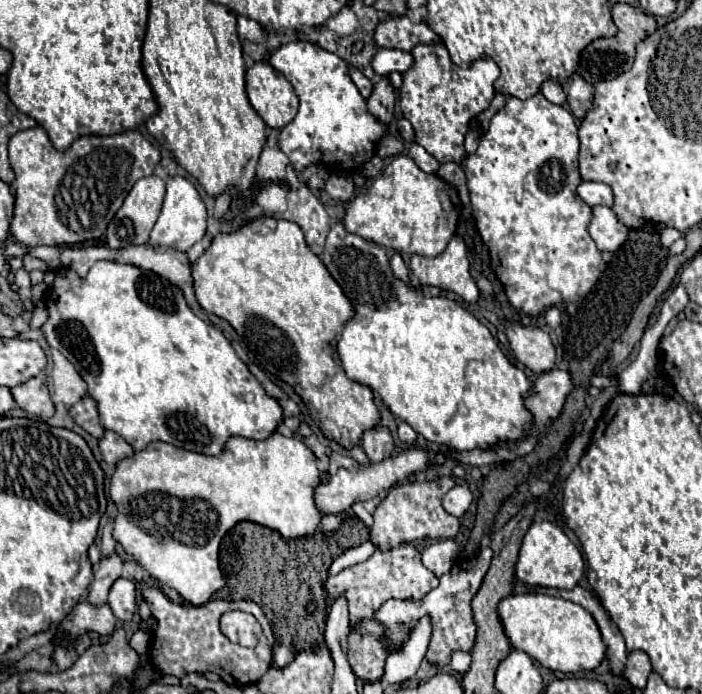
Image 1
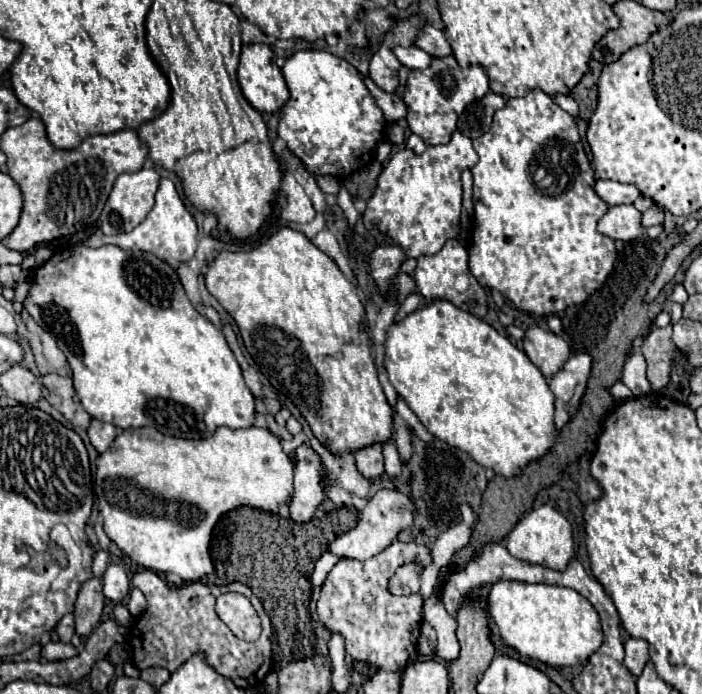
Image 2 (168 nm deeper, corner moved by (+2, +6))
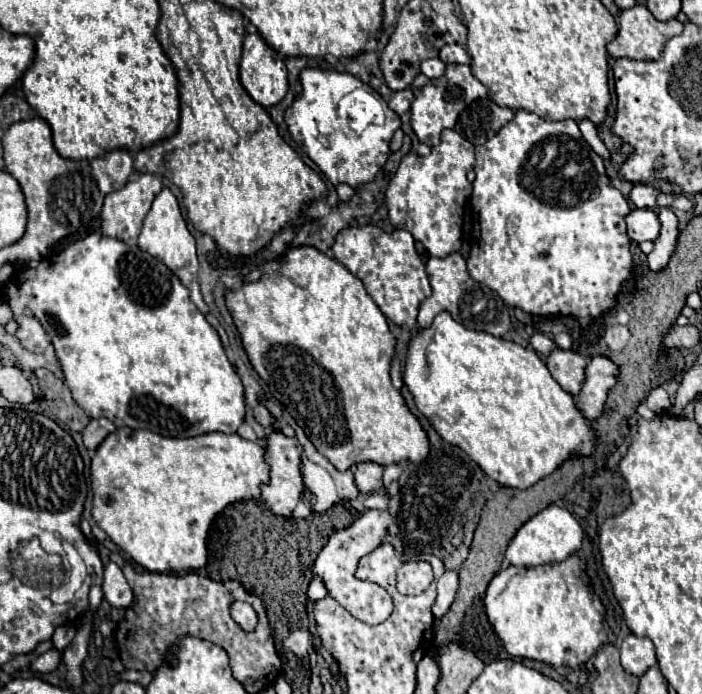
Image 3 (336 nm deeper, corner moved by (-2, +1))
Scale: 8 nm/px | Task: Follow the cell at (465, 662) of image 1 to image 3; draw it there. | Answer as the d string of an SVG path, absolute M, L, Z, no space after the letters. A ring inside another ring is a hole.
M445 571L443 577L437 581L437 599L433 603L433 617L441 619L451 603L455 601L455 593L457 593L457 585L459 585L459 577L455 571Z

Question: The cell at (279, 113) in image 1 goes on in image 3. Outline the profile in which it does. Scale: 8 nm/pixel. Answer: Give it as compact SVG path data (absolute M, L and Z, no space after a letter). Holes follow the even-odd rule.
M259 33L247 35L243 41L239 77L251 99L263 107L277 105L289 89L283 59L261 39Z

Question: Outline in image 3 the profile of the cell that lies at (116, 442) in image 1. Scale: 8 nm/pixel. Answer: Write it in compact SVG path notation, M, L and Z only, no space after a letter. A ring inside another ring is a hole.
M105 417L91 419L91 423L83 431L83 443L89 451L95 451L103 443L103 439L113 431L115 431L115 425L109 419L105 419Z

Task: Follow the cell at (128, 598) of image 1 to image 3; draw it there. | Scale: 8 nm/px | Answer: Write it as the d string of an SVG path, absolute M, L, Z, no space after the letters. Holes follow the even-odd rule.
M109 563L105 567L103 593L105 593L105 599L113 607L129 607L133 603L133 591L131 591L123 571L115 563Z

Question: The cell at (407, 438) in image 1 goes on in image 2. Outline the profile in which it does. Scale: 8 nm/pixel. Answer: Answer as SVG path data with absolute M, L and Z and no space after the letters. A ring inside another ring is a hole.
M401 424L395 426L395 446L397 446L397 452L399 452L401 464L405 464L411 456L411 434Z

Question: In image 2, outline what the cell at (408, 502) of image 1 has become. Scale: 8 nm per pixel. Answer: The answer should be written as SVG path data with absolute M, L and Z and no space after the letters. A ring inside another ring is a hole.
M383 488L367 502L365 510L359 516L357 526L351 528L349 532L345 532L343 536L339 536L337 540L333 540L333 544L329 544L329 552L335 554L337 558L367 560L367 558L379 554L381 550L385 550L401 530L411 526L411 522L413 522L411 512L413 512L413 502L409 500L409 496L401 494L399 490Z

